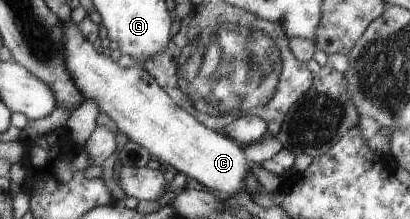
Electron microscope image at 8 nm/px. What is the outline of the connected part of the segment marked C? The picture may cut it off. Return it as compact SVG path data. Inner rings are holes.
M72 20L60 22L60 24L64 26L64 38L66 38L66 44L62 46L62 50L66 50L64 62L66 62L66 70L74 82L74 86L80 90L80 94L84 98L94 100L98 105L99 112L114 120L118 130L126 134L129 141L146 148L152 156L156 156L160 162L164 162L164 166L170 169L174 168L177 173L186 174L189 181L198 187L206 188L230 200L233 200L240 190L246 191L244 176L250 174L251 167L242 152L243 145L239 140L235 140L225 132L219 133L211 128L206 128L192 114L188 114L181 106L178 106L143 68L135 66L124 68L118 62L114 62L110 56L98 53L94 44L83 37L78 26Z

